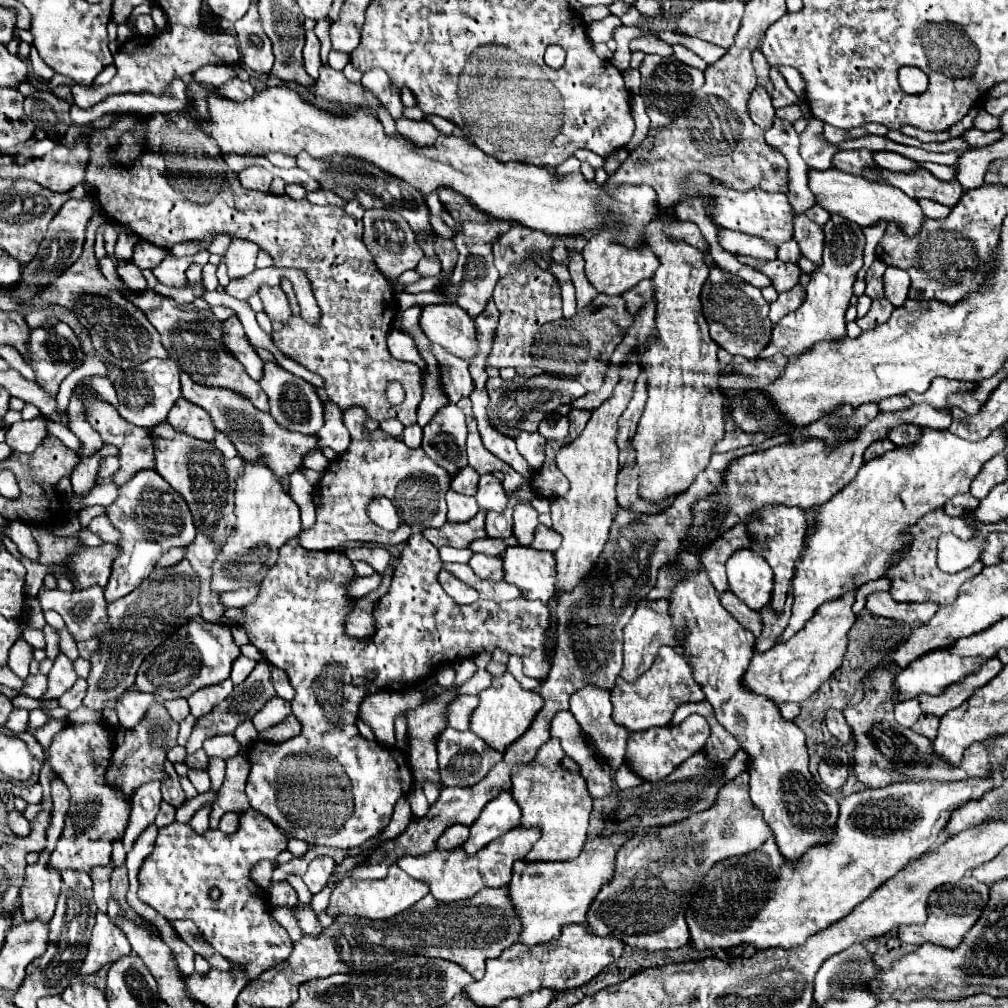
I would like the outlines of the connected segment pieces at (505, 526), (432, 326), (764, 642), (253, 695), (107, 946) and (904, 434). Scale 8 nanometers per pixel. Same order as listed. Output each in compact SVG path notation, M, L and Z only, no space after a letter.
M510 499L506 513L486 513L486 535L490 539L506 539L512 537L512 509L516 503L530 503L526 499Z
M454 303L426 305L420 317L420 327L432 343L438 343L458 357L470 359L478 353L476 323Z
M791 585L786 605L784 605L784 611L782 611L780 615L778 615L778 613L774 613L774 611L770 609L770 605L766 605L766 607L762 607L762 609L760 609L762 625L764 625L764 627L762 627L762 633L760 633L758 641L756 641L756 651L758 651L758 653L768 651L774 643L778 643L778 637L782 635L782 629L784 629L786 621L789 621L791 617L791 608L794 601L792 591L793 587Z
M260 661L256 663L254 671L246 677L244 683L240 683L238 687L234 687L234 693L222 701L220 705L216 705L206 717L200 717L194 725L194 731L186 743L186 751L188 753L194 753L202 747L204 739L208 737L214 737L214 735L224 735L224 733L234 733L234 729L246 719L246 717L252 717L256 715L258 709L262 709L266 705L266 701L270 701L274 697L274 687L272 687L272 681L270 681L270 665L266 661Z
M98 913L92 939L88 945L88 955L82 967L78 969L78 975L96 973L98 969L116 963L120 957L128 953L130 953L130 943L126 941L126 935L108 919L108 915Z
M898 425L898 429L890 431L890 439L896 443L896 447L914 447L922 437L922 429L916 425Z

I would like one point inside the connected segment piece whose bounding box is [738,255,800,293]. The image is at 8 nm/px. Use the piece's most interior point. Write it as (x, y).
(784, 276)

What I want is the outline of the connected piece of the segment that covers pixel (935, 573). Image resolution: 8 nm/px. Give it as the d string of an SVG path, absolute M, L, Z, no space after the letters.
M936 509L936 511L930 511L926 513L910 531L914 535L914 543L904 551L904 557L898 565L890 567L890 573L886 575L890 581L892 581L892 589L890 589L890 595L896 599L896 601L926 601L926 599L934 599L938 601L940 605L948 605L950 601L954 601L954 597L958 595L958 589L964 581L968 581L970 577L978 575L982 571L982 563L974 563L972 567L960 571L960 573L954 573L954 575L948 575L944 571L940 571L938 563L936 563L936 543L938 543L938 537L944 535L944 533L954 533L956 537L960 539L970 539L974 535L974 531L964 523L962 517L950 517L946 515L944 509Z

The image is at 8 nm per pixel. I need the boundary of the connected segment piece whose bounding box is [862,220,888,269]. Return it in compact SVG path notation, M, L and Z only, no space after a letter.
M884 220L878 221L876 225L862 228L865 236L865 247L863 252L863 268L868 269L870 263L876 259L876 247L882 239L888 223Z

